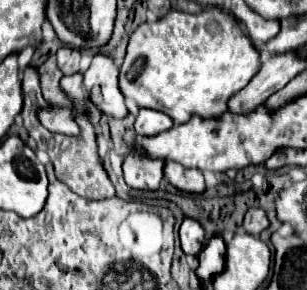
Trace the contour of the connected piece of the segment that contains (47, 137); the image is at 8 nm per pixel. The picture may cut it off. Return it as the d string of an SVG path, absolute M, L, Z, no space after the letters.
M27 66L23 72L23 124L29 132L29 136L37 142L37 150L43 150L49 160L55 166L55 176L65 182L75 194L87 198L87 200L105 200L105 198L113 198L115 196L115 188L101 164L101 156L97 152L97 134L95 128L89 120L89 110L87 110L87 92L81 84L81 74L71 74L71 76L63 76L61 78L61 90L65 92L65 96L71 100L73 108L73 116L81 128L79 136L61 136L55 132L49 132L47 128L41 126L41 122L37 120L37 108L49 108L49 104L43 100L41 96L41 86L39 86L39 72L33 66Z

